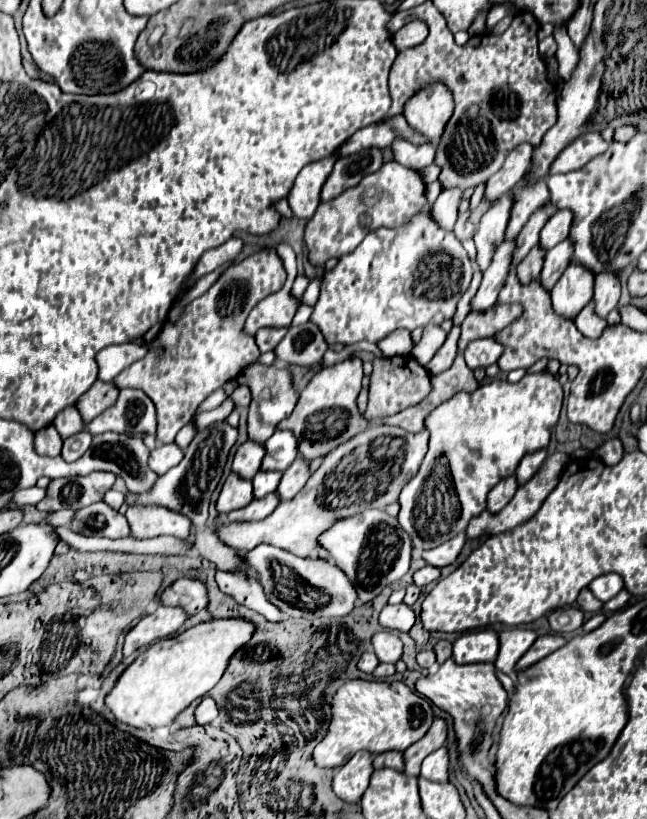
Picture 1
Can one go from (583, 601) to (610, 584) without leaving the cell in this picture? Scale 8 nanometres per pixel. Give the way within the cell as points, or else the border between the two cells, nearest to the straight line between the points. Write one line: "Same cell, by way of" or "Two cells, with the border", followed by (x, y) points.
Two cells, with the border (587, 588), (592, 592), (592, 595), (594, 595), (594, 597), (597, 597), (598, 599), (600, 599), (600, 601), (603, 601), (604, 603)

